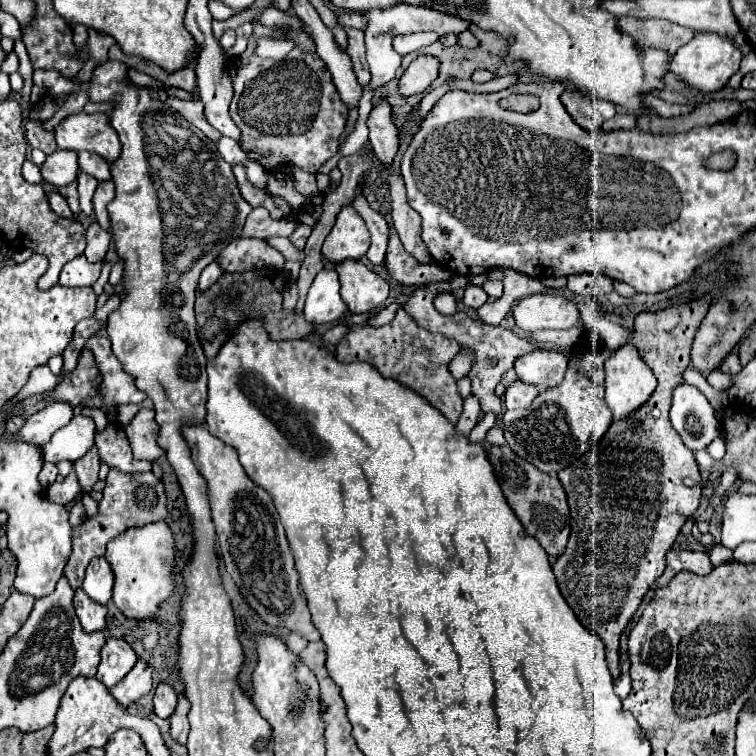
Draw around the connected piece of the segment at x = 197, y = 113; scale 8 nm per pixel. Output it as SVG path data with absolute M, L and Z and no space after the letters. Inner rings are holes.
M168 97L168 105L172 109L176 109L180 115L184 115L194 127L200 127L200 131L204 131L204 135L208 135L212 141L218 141L222 135L204 119L204 107L200 101L192 99L192 101L180 101L176 97Z

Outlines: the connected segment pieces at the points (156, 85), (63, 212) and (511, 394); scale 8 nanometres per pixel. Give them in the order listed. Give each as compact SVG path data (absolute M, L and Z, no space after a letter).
M129 68L128 76L129 79L137 86L152 87L154 89L162 89L166 87L165 83L155 80L151 76L145 73L138 72L132 68Z
M50 191L48 193L48 203L50 203L50 209L60 215L60 217L72 217L72 211L68 207L68 203L56 193L56 191Z
M516 379L516 381L512 381L512 383L506 387L506 395L504 395L506 409L528 407L528 403L532 403L532 399L534 399L536 395L538 395L538 387Z

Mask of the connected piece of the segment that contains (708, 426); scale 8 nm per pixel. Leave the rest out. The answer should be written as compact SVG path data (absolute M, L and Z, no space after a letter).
M688 383L678 385L672 393L670 421L692 451L706 449L720 433L714 407L702 391Z

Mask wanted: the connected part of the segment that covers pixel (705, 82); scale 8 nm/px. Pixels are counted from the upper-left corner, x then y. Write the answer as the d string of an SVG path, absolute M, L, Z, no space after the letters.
M696 33L690 43L680 47L670 61L670 71L690 89L700 93L720 91L722 85L738 71L742 53L722 35L718 33Z

